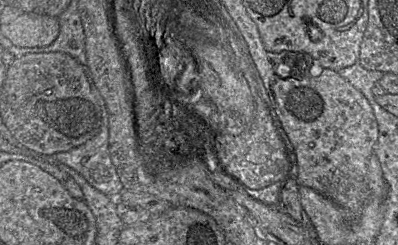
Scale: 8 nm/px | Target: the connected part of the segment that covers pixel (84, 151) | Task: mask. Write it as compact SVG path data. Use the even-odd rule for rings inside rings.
M101 111L99 133L81 146L57 153L55 161L78 172L92 187L109 197L118 197L123 190L109 155L108 112Z

